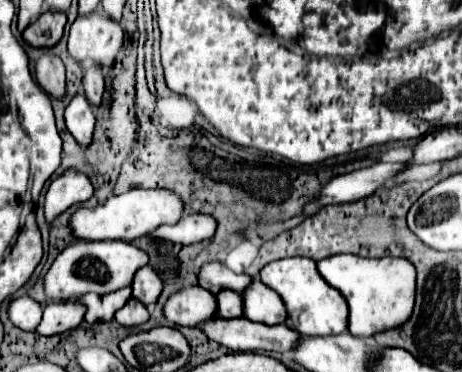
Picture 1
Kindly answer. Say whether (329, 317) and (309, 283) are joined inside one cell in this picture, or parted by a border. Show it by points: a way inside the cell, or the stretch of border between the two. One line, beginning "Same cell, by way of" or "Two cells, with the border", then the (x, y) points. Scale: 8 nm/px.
Same cell, by way of (314, 300)

